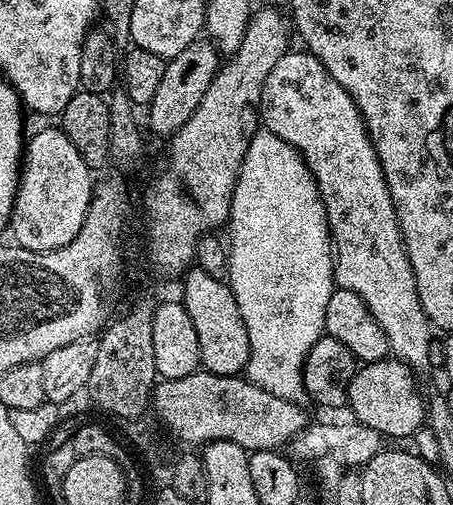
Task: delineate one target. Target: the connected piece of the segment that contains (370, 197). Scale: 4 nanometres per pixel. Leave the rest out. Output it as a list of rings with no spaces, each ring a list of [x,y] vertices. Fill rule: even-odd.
[[[309,52],[302,53],[284,54],[263,82],[263,91],[259,97],[262,125],[269,133],[298,150],[311,170],[311,175],[315,177],[327,213],[327,228],[331,231],[336,287],[357,292],[357,296],[365,300],[377,324],[381,324],[390,353],[394,357],[407,363],[416,372],[426,371],[429,367],[429,344],[433,341],[433,327],[427,321],[427,314],[421,308],[421,300],[417,296],[417,284],[407,259],[407,250],[403,247],[403,234],[395,218],[395,205],[389,196],[387,181],[375,145],[371,143],[367,126],[363,122],[363,114],[349,92],[345,92],[345,88],[341,88],[341,84],[329,76],[318,58]]]

